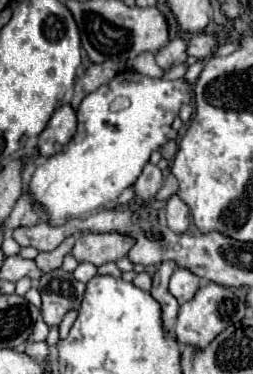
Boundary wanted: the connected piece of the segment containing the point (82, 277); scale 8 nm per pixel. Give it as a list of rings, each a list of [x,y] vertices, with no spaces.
[[[79,263],[79,267],[75,269],[75,279],[81,281],[81,283],[87,283],[91,277],[97,275],[97,267],[91,265],[91,263]]]

